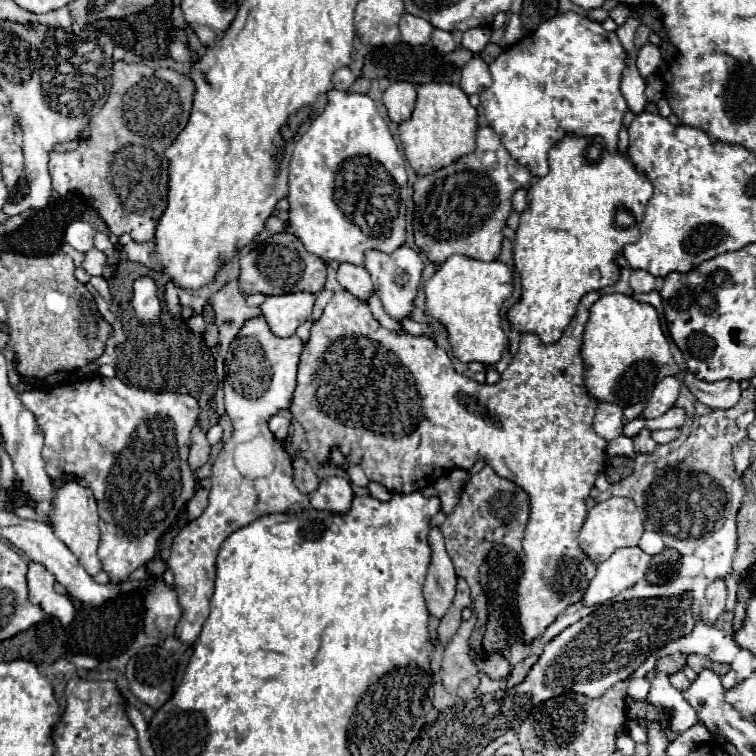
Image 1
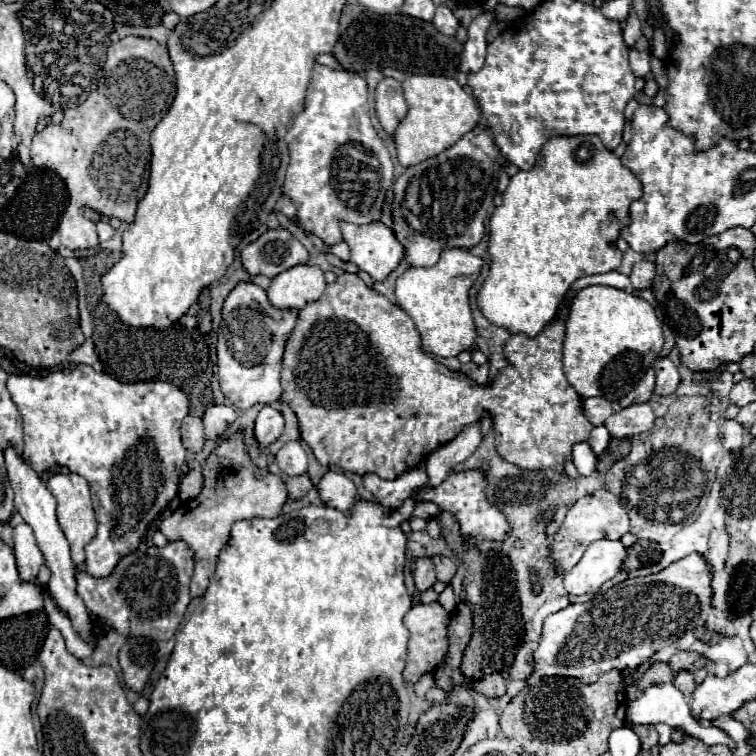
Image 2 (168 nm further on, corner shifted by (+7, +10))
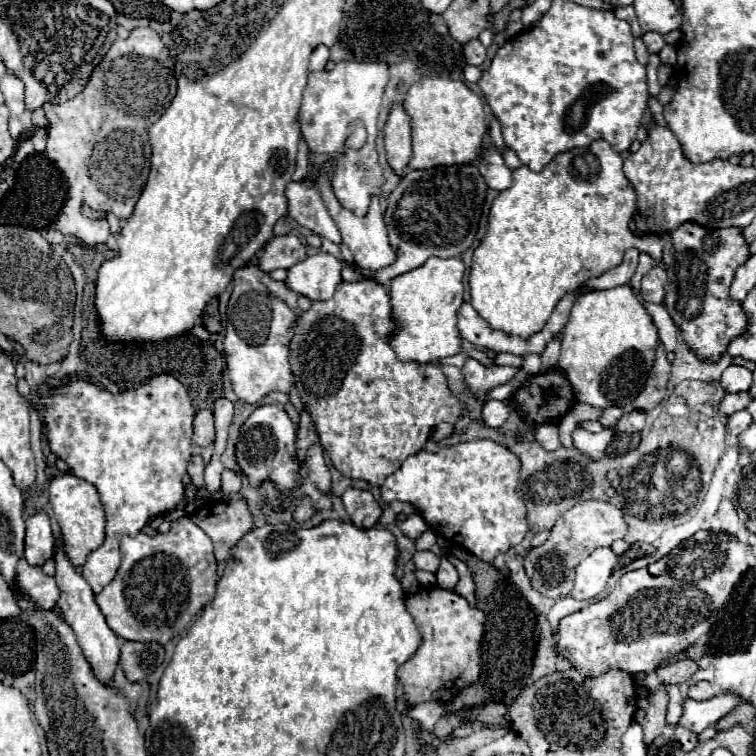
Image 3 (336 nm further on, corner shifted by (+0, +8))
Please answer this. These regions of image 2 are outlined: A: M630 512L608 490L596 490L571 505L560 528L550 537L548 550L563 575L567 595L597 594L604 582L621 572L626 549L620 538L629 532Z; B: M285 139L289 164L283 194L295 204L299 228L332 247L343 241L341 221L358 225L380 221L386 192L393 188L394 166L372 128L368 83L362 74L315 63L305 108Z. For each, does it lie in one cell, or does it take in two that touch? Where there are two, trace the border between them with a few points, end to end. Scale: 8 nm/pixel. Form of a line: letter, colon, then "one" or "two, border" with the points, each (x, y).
A: two, border (619, 540), (594, 540), (577, 562), (562, 574)
B: one

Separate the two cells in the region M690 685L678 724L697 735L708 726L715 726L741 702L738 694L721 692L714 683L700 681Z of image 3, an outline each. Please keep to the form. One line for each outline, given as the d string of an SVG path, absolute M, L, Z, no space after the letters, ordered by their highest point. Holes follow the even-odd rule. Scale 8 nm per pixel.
M695 682L694 684L690 684L688 690L688 698L693 700L709 700L713 696L720 693L720 689L714 685L714 683L710 682Z
M720 692L709 700L693 700L687 697L678 724L699 735L708 726L715 726L721 718L738 707L740 702L740 696L734 692Z

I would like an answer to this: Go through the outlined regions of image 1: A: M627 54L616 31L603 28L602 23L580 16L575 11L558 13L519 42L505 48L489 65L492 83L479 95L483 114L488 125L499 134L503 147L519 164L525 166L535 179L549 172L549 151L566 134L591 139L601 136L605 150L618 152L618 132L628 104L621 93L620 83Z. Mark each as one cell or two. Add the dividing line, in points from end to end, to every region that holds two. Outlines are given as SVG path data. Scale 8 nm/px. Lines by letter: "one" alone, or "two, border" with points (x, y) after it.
A: one

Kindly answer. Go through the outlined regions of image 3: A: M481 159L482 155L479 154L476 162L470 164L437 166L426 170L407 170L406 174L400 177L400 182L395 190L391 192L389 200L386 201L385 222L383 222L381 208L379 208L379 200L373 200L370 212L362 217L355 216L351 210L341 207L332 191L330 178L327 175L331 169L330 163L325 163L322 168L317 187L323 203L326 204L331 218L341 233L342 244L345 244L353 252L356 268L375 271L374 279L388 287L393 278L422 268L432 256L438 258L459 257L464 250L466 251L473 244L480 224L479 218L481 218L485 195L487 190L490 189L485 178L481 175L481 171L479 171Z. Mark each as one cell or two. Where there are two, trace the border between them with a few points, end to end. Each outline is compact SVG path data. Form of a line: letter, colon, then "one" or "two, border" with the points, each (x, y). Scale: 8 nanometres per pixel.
A: two, border (385, 222), (388, 240), (396, 253), (396, 257), (393, 263), (375, 271)

